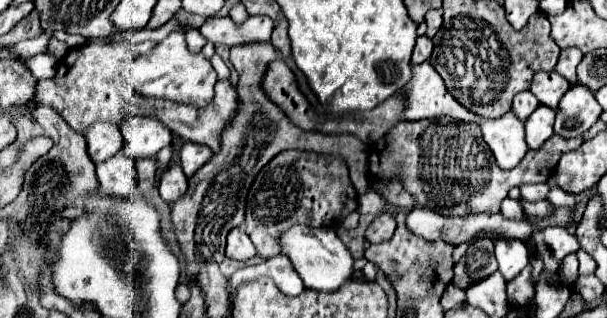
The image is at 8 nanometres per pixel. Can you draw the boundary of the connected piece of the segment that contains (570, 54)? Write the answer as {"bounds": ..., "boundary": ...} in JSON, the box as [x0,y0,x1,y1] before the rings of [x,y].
{"bounds":[555,48,583,84],"boundary":[[[565,48],[565,50],[561,50],[561,56],[559,56],[559,62],[557,62],[555,70],[563,78],[567,78],[571,84],[575,84],[577,82],[575,68],[581,62],[581,58],[583,58],[583,52],[581,50],[577,50],[577,48]]]}

